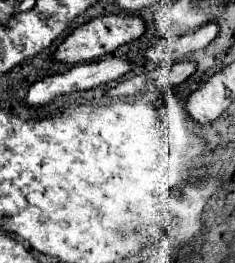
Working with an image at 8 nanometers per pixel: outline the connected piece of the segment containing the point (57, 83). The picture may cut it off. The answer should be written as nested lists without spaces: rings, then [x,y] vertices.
[[[108,58],[102,62],[92,64],[76,64],[64,74],[48,76],[36,84],[30,86],[24,104],[28,108],[40,108],[50,104],[56,96],[68,96],[72,92],[84,92],[90,88],[96,88],[100,84],[106,84],[110,80],[118,80],[126,72],[130,72],[130,62],[122,58]]]

